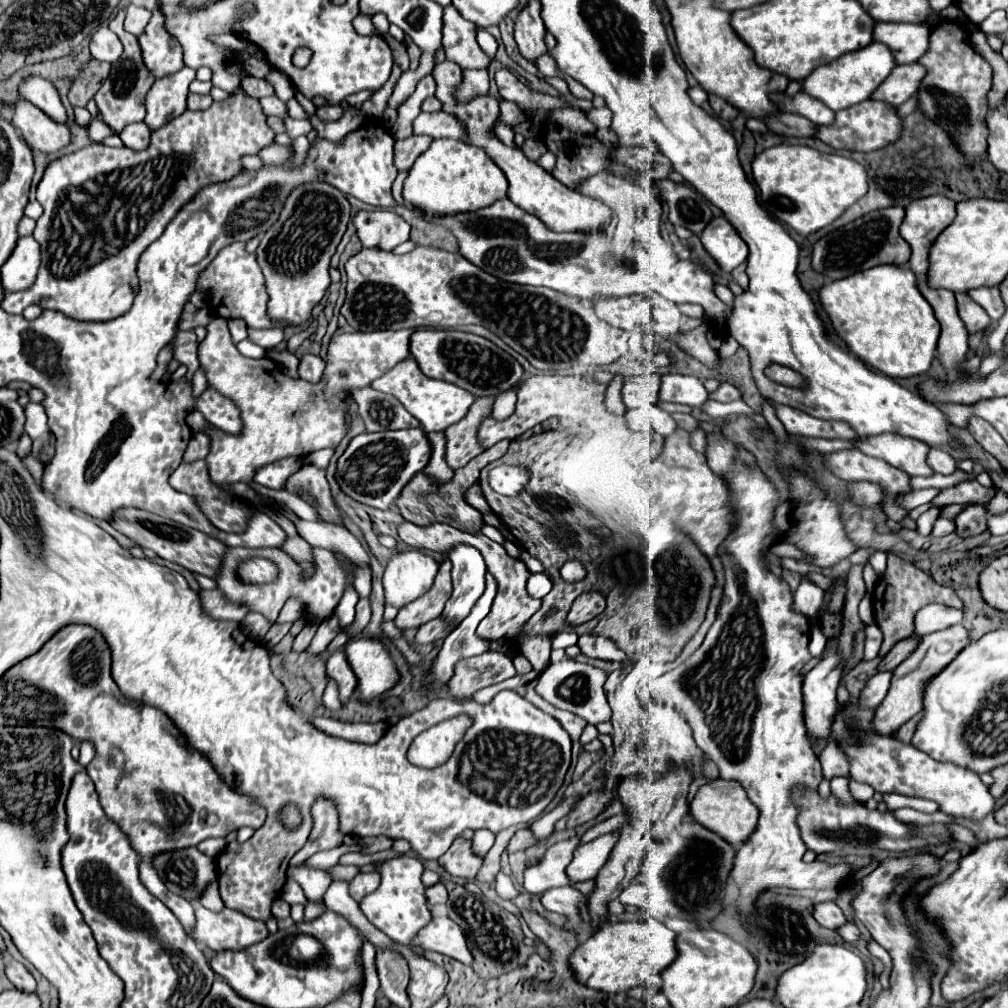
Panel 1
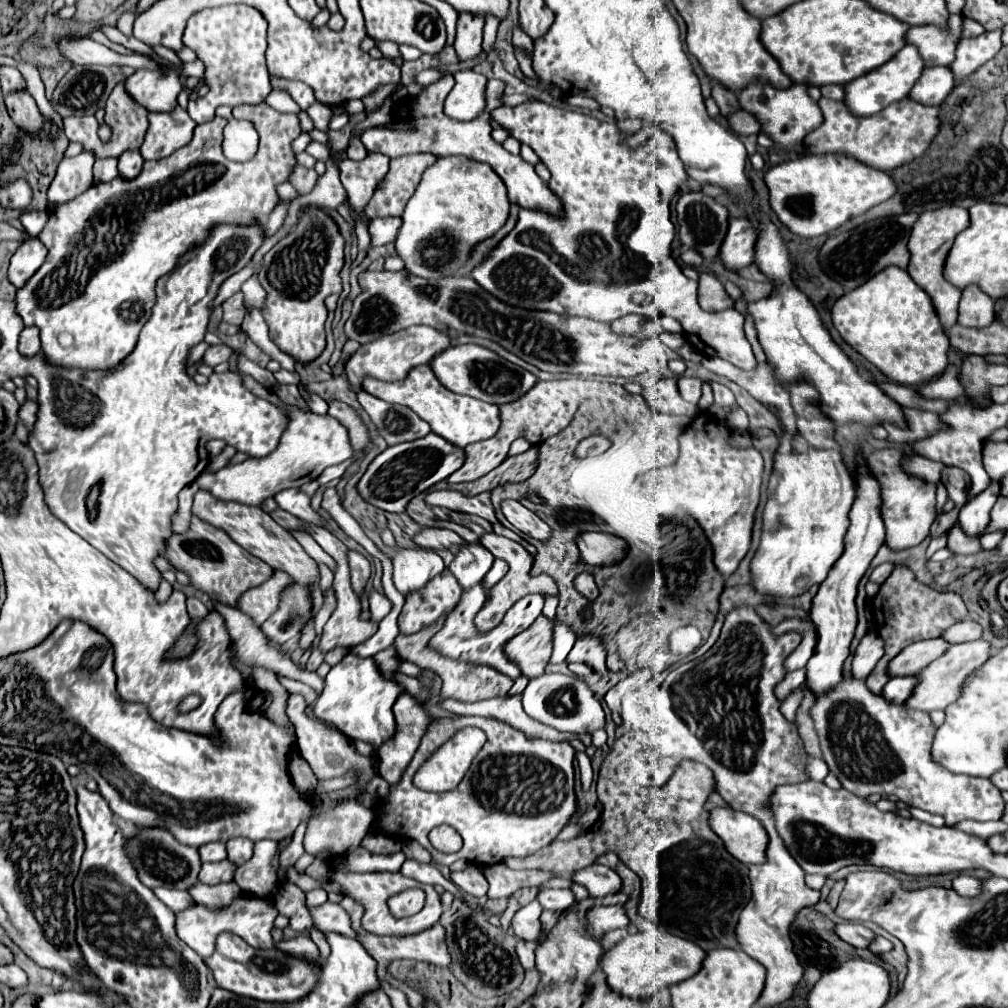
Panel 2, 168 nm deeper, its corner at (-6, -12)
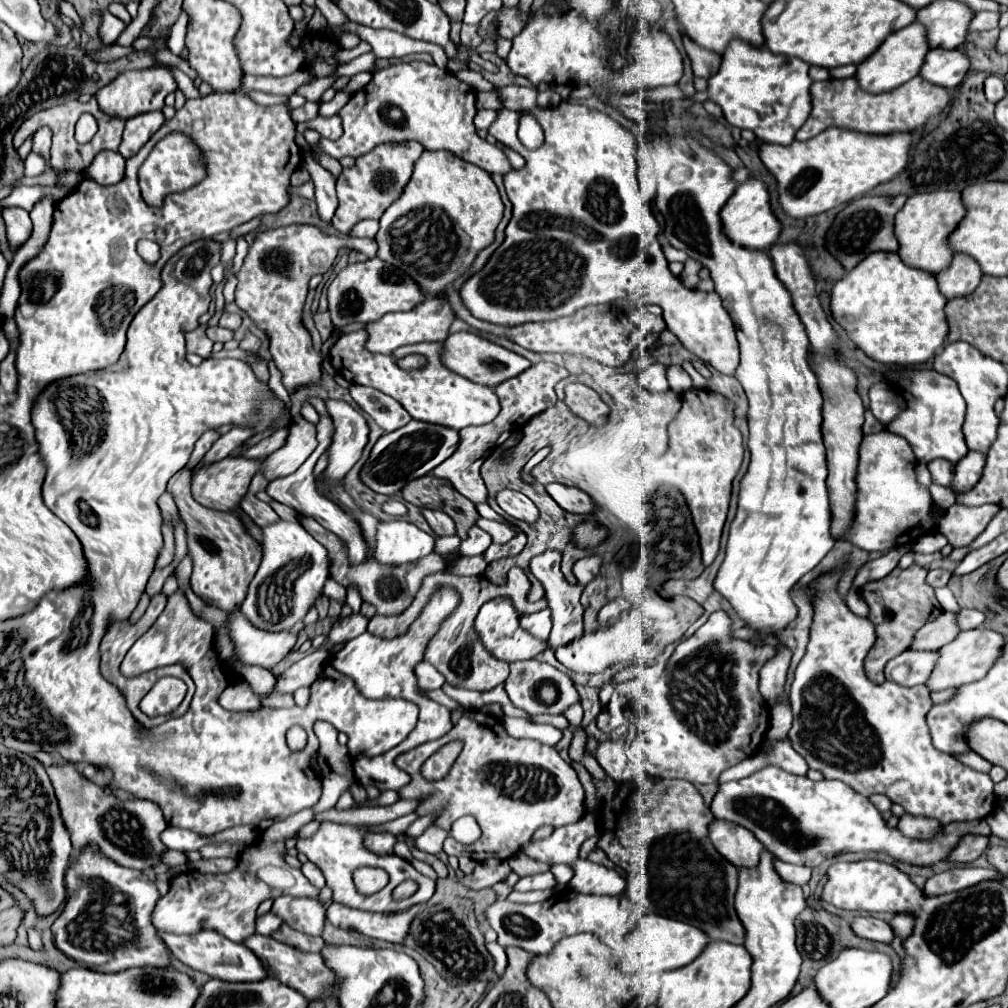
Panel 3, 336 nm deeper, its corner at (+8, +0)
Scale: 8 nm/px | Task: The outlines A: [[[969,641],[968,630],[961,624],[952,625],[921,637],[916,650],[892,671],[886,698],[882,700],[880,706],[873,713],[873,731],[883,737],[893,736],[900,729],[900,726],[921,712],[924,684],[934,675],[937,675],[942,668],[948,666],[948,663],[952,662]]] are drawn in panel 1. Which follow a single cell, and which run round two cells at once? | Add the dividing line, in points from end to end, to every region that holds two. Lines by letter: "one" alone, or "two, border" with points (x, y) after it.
A: one

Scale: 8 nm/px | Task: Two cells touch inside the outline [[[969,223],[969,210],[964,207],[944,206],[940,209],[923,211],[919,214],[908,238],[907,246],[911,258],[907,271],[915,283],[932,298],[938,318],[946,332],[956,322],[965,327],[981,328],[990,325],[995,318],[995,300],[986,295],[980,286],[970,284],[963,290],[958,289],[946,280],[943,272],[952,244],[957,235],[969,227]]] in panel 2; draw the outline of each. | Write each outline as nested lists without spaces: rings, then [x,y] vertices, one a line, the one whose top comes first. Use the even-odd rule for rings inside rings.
[[[944,206],[940,209],[923,211],[919,214],[908,238],[907,246],[911,258],[907,271],[915,283],[932,298],[938,318],[946,332],[957,322],[958,304],[962,290],[946,280],[943,272],[944,265],[957,235],[965,231],[969,227],[969,223],[969,210],[964,207]]]
[[[970,284],[962,290],[961,299],[958,304],[957,323],[965,327],[987,327],[995,318],[995,300],[986,295],[980,286]]]

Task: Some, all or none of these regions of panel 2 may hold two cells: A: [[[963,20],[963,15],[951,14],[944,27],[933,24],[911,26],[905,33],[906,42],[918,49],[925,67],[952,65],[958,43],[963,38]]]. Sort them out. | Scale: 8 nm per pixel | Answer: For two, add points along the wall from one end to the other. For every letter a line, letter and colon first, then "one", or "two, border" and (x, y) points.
A: one

